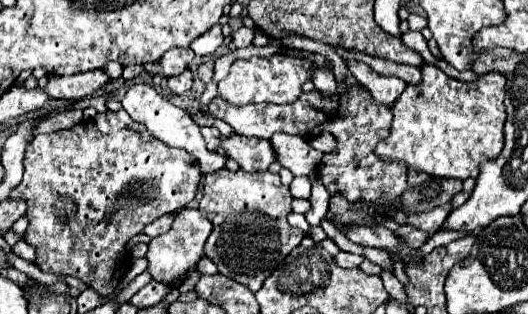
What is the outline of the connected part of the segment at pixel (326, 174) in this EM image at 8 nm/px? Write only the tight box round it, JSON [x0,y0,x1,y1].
[209,85,407,203]

